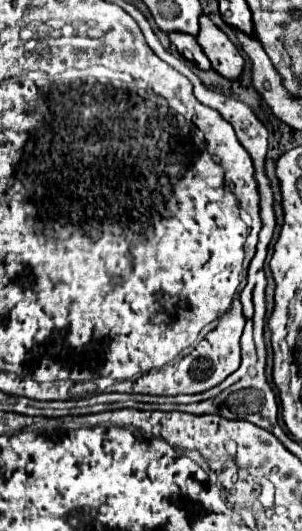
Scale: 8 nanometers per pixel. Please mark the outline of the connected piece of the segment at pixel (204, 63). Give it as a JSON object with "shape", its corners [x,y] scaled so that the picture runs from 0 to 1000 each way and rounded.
{"shape":[[[560,64],[560,72],[566,72],[566,79],[586,87],[586,94],[593,94],[593,102],[606,105],[606,109],[619,109],[626,117],[646,117],[666,132],[699,132],[699,117],[692,117],[692,109],[672,102],[672,94],[666,94],[666,87],[652,83],[652,75],[639,72],[639,68],[619,68],[619,64]]]}

